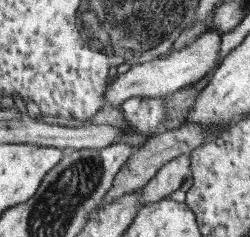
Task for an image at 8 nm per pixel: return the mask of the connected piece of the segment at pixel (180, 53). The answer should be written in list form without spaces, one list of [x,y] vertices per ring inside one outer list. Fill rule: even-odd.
[[[205,31],[203,34],[197,36],[195,41],[183,46],[183,49],[172,51],[171,55],[166,55],[163,59],[154,59],[149,63],[132,65],[127,72],[118,74],[112,79],[109,89],[106,90],[107,104],[113,107],[121,107],[123,102],[135,96],[163,98],[181,89],[181,87],[196,84],[217,67],[217,63],[219,63],[219,59],[221,59],[221,49],[219,48],[221,44],[221,35],[219,36],[217,32]]]

